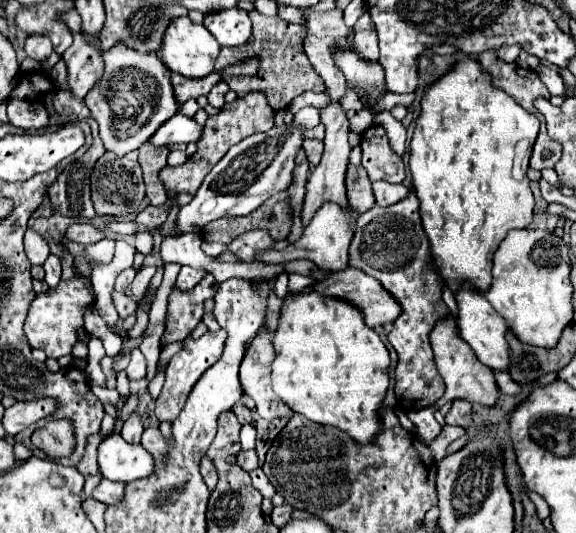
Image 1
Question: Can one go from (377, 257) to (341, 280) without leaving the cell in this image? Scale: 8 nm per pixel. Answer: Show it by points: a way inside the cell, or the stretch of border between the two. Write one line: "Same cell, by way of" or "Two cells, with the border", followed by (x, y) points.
Two cells, with the border (349, 266), (364, 271), (366, 275), (370, 275), (377, 282), (380, 282), (383, 290), (388, 291), (391, 298), (394, 298), (401, 307)

